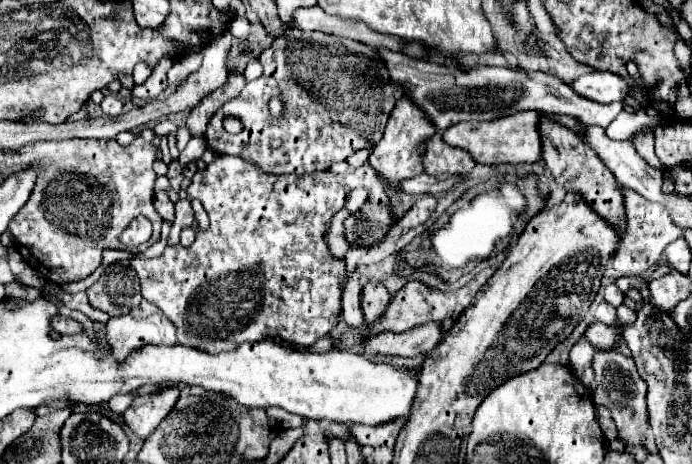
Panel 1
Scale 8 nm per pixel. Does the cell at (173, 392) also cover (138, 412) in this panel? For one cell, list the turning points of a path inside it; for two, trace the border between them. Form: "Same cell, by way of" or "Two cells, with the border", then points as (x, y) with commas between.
Same cell, by way of (148, 415)

